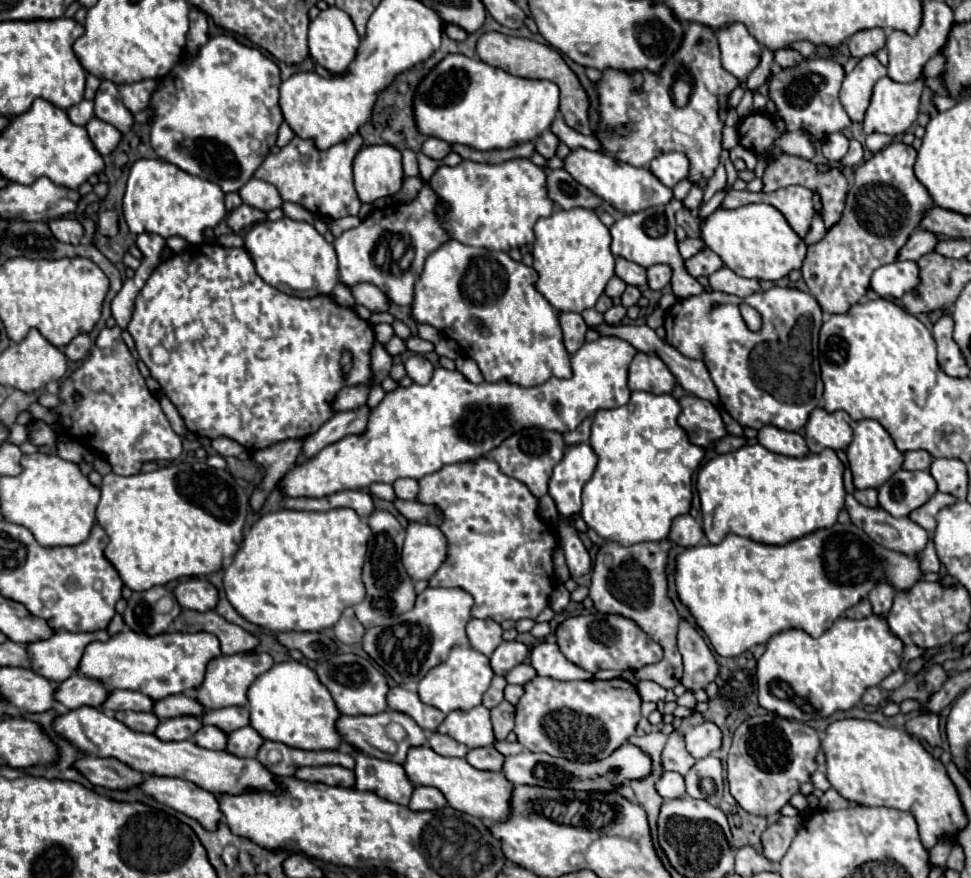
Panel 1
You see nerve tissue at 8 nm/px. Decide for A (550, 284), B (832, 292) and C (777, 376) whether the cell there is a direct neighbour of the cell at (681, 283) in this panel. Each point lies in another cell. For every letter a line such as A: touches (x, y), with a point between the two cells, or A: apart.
A: touches (610, 244)
B: apart
C: touches (691, 296)

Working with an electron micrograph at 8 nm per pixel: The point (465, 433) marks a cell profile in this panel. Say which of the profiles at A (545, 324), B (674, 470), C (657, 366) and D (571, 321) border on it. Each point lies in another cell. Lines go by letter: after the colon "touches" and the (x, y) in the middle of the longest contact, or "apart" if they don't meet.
A: touches (535, 384)
B: touches (614, 407)
C: touches (627, 373)
D: touches (577, 350)

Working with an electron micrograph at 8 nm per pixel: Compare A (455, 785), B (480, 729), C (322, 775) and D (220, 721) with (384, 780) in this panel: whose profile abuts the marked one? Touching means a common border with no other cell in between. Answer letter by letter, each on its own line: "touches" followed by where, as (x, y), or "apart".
A: touches (406, 776)
B: apart
C: touches (354, 778)
D: apart

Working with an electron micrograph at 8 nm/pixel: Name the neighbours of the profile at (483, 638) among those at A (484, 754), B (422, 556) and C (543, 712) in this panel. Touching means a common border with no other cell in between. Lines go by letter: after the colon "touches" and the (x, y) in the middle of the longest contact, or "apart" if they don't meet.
A: apart
B: apart
C: apart

